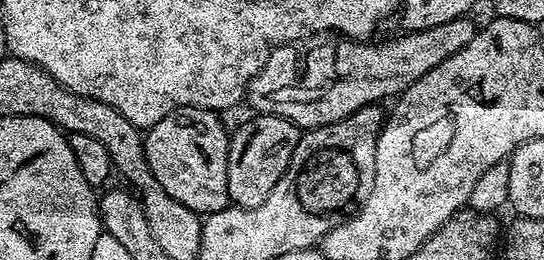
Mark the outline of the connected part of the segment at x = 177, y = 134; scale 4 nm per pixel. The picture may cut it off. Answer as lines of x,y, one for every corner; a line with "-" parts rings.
178,108
144,133
145,153
151,174
175,198
193,212
208,214
230,207
227,190
227,162
230,133
225,133
216,111
211,108

